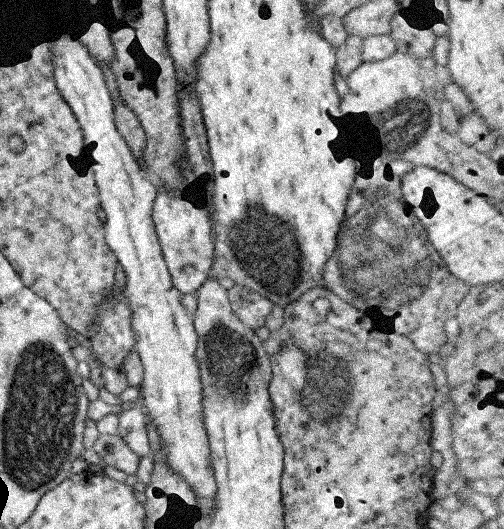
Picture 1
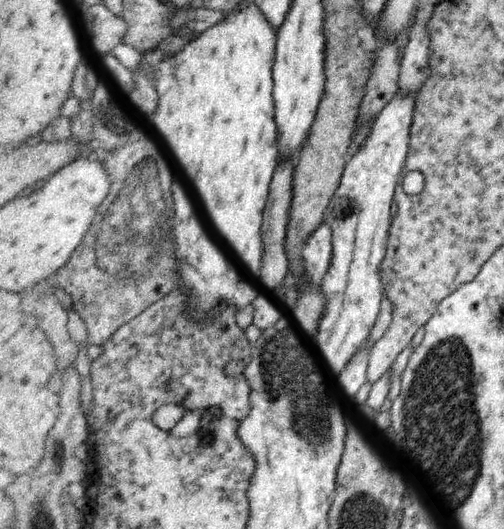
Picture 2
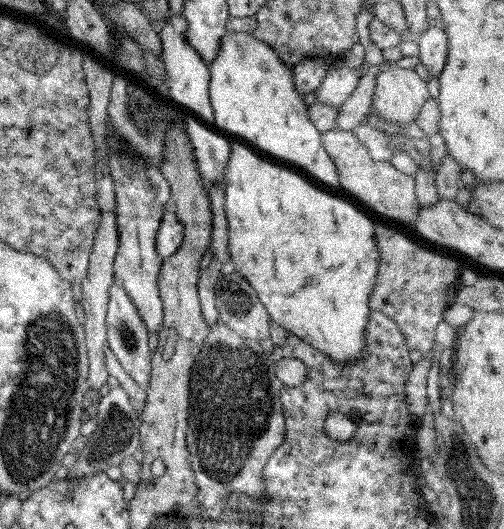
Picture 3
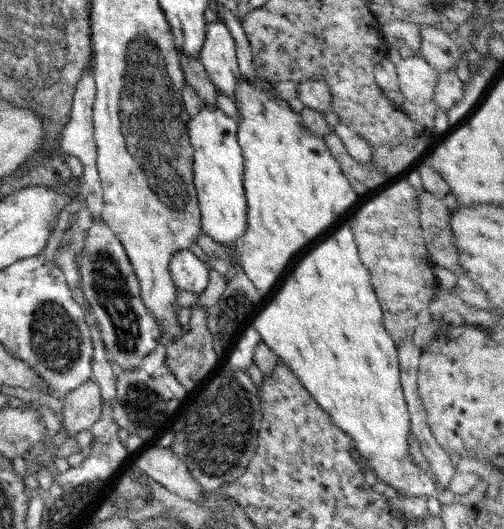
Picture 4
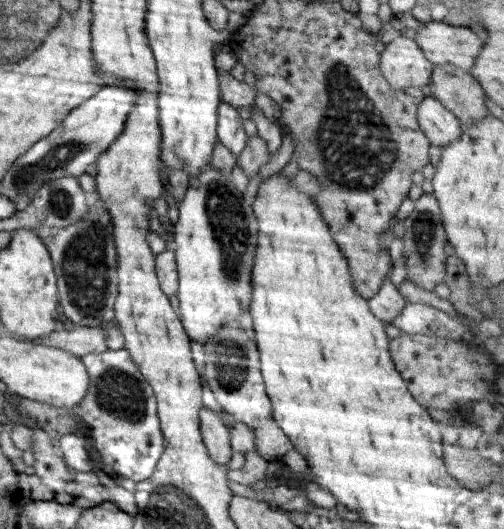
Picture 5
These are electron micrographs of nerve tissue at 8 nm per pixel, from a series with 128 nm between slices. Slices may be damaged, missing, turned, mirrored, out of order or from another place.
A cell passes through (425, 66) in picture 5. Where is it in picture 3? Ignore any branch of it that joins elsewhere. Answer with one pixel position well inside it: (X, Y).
(398, 96)

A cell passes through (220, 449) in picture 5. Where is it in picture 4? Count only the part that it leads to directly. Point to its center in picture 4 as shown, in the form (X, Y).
(191, 359)

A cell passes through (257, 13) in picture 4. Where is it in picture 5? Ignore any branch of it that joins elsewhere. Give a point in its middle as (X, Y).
(359, 138)

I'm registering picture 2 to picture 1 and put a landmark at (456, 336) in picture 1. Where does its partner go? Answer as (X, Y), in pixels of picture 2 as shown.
(59, 328)

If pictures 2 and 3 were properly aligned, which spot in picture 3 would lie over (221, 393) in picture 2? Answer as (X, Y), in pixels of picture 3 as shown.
(306, 399)

